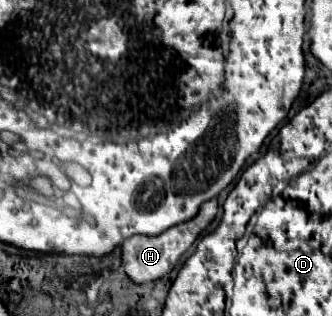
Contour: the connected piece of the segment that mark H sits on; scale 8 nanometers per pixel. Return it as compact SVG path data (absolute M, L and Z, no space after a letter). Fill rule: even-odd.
M207 200L205 204L201 204L197 216L193 220L187 220L185 224L177 224L169 230L165 230L161 236L131 236L123 242L123 264L125 264L125 274L137 282L151 282L157 280L161 276L165 276L167 272L173 270L173 266L177 264L177 260L183 256L183 252L197 240L197 236L207 228L207 224L215 218L217 214L217 200Z

